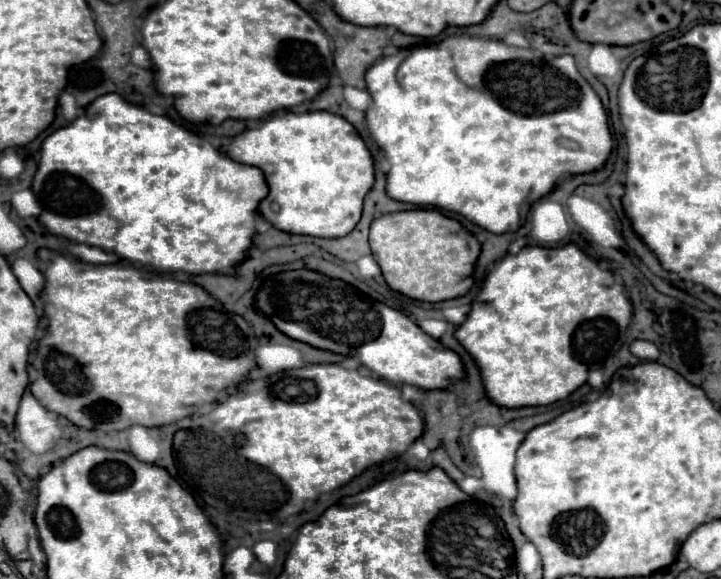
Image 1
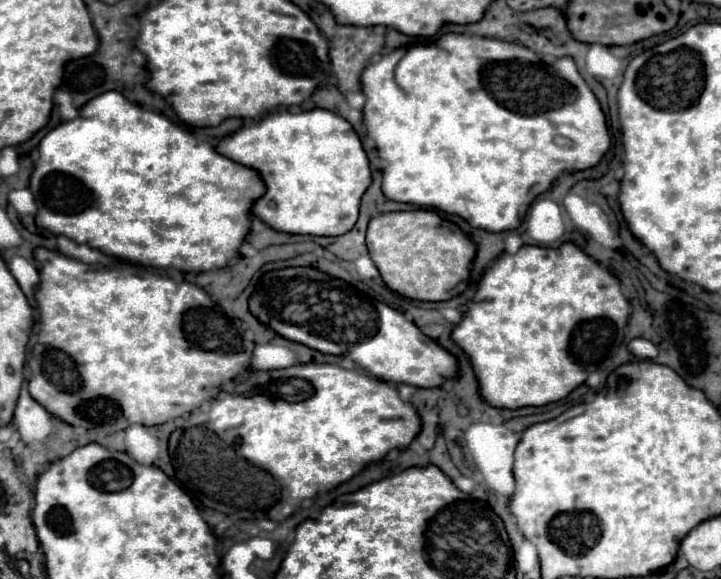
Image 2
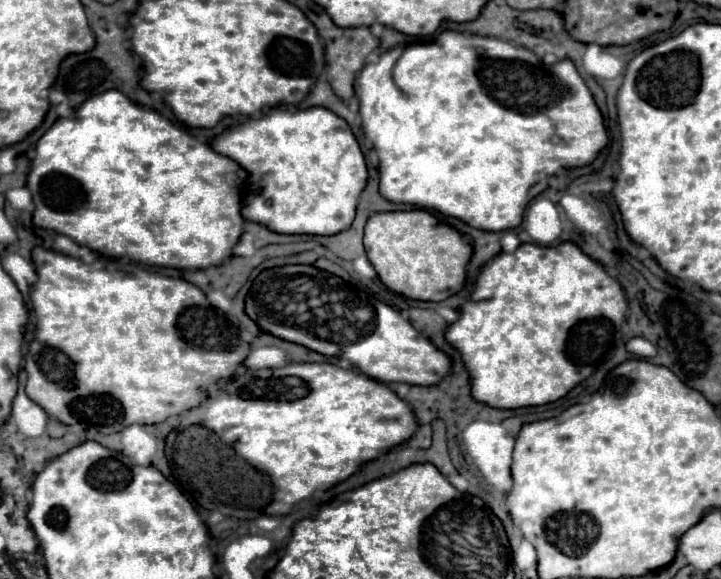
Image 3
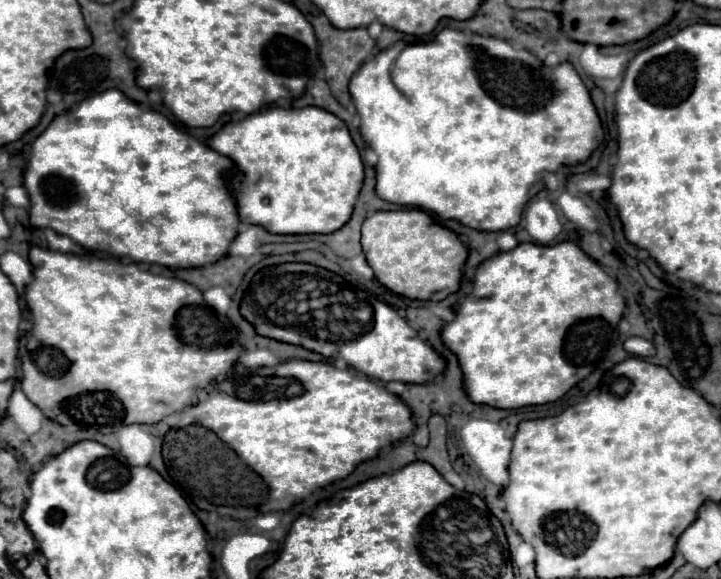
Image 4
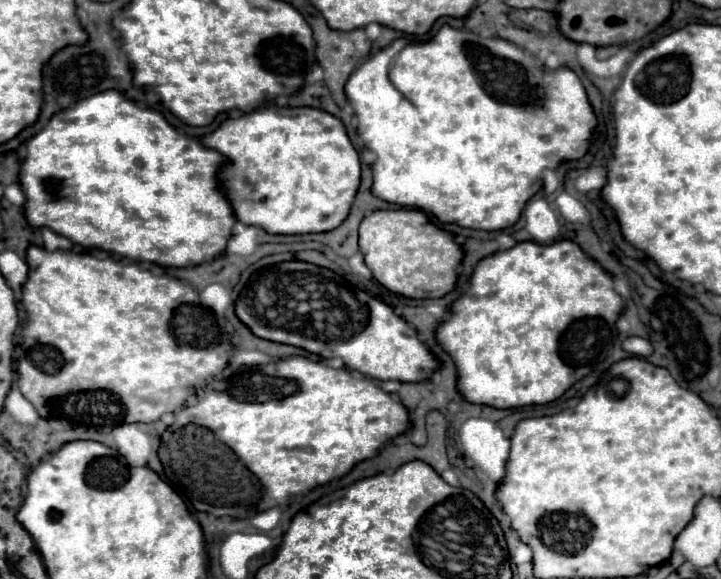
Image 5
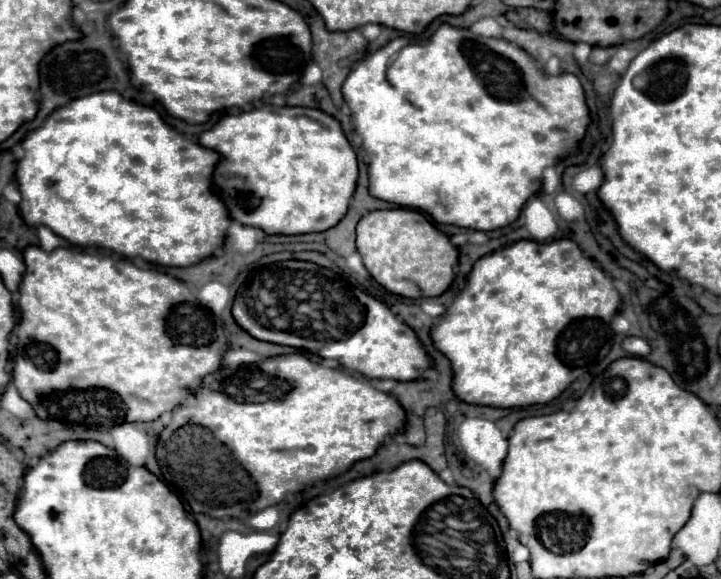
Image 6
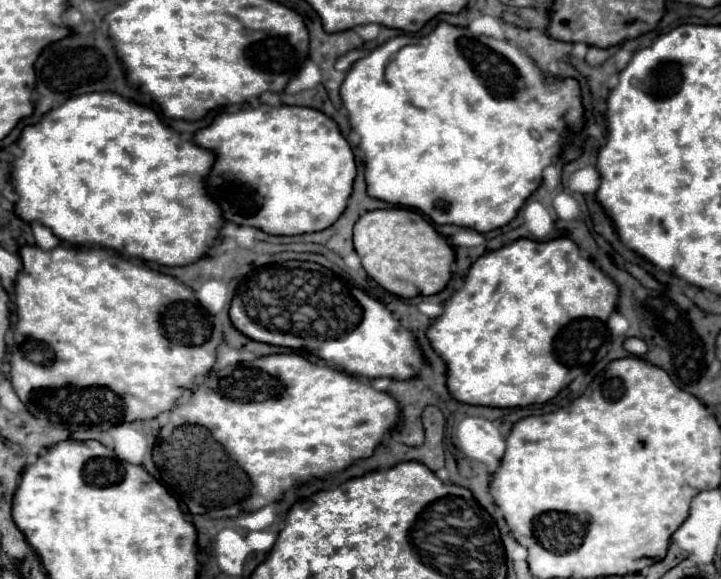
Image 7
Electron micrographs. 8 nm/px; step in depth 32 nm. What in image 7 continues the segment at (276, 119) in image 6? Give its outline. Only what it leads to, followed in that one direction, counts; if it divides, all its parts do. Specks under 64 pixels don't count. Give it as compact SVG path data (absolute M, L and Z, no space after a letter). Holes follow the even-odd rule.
M242 106L236 114L222 110L214 122L194 134L194 144L216 154L214 166L206 176L206 192L220 206L226 222L254 226L266 234L298 236L332 226L346 208L356 178L354 154L342 138L334 120L324 112L304 106Z

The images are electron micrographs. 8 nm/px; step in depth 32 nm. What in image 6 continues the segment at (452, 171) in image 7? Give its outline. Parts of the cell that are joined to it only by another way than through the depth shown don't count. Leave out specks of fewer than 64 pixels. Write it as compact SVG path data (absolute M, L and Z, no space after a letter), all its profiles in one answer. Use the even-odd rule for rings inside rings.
M442 24L424 42L406 44L404 50L402 48L398 50L398 42L400 42L400 38L394 38L386 46L378 48L374 54L356 62L354 68L350 70L346 82L342 84L342 96L344 96L344 102L348 104L348 108L352 112L354 128L362 136L362 148L370 156L370 164L368 164L370 186L368 186L368 192L374 198L386 200L390 204L398 204L398 206L404 206L404 208L414 208L414 210L426 212L438 224L454 224L454 226L462 226L462 228L482 230L482 232L504 228L504 226L512 224L518 218L524 202L540 190L542 170L548 168L548 166L554 166L556 160L566 156L568 152L576 152L578 150L578 140L588 130L590 114L588 114L584 92L582 92L582 86L580 86L578 78L572 76L572 74L558 74L558 76L544 74L540 70L540 62L536 62L530 54L526 54L522 48L510 44L508 40L476 36L468 28L454 28L450 24Z

